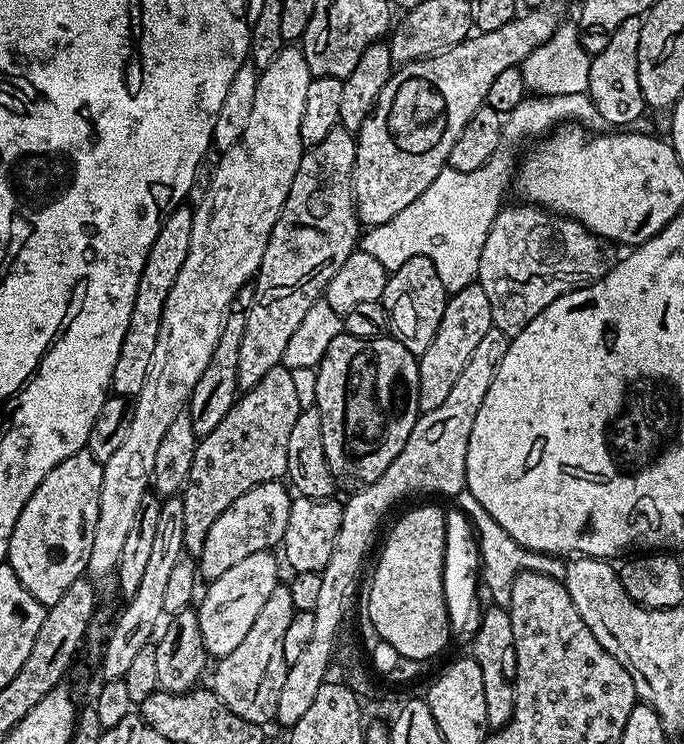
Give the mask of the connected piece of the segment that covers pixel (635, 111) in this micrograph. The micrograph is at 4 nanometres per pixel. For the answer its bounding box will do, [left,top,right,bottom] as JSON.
[587,17,646,126]

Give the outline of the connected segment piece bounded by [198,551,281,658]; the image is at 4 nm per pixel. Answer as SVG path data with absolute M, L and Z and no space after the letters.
M267 551L250 554L250 558L242 558L242 562L230 566L230 570L222 574L222 578L207 585L204 597L202 592L199 597L200 604L198 600L198 622L202 630L202 642L209 657L219 658L230 654L230 650L235 650L242 642L242 638L246 638L250 626L254 626L258 610L262 610L266 598L270 598L270 593L281 579L281 565L278 560L276 565L272 555L271 551Z

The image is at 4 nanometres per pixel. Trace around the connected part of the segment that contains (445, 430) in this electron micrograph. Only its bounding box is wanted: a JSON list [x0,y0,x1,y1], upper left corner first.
[275,330,510,726]

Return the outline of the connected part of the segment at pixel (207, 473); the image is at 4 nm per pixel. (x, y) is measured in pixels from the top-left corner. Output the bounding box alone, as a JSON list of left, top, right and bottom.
[182,366,301,554]

